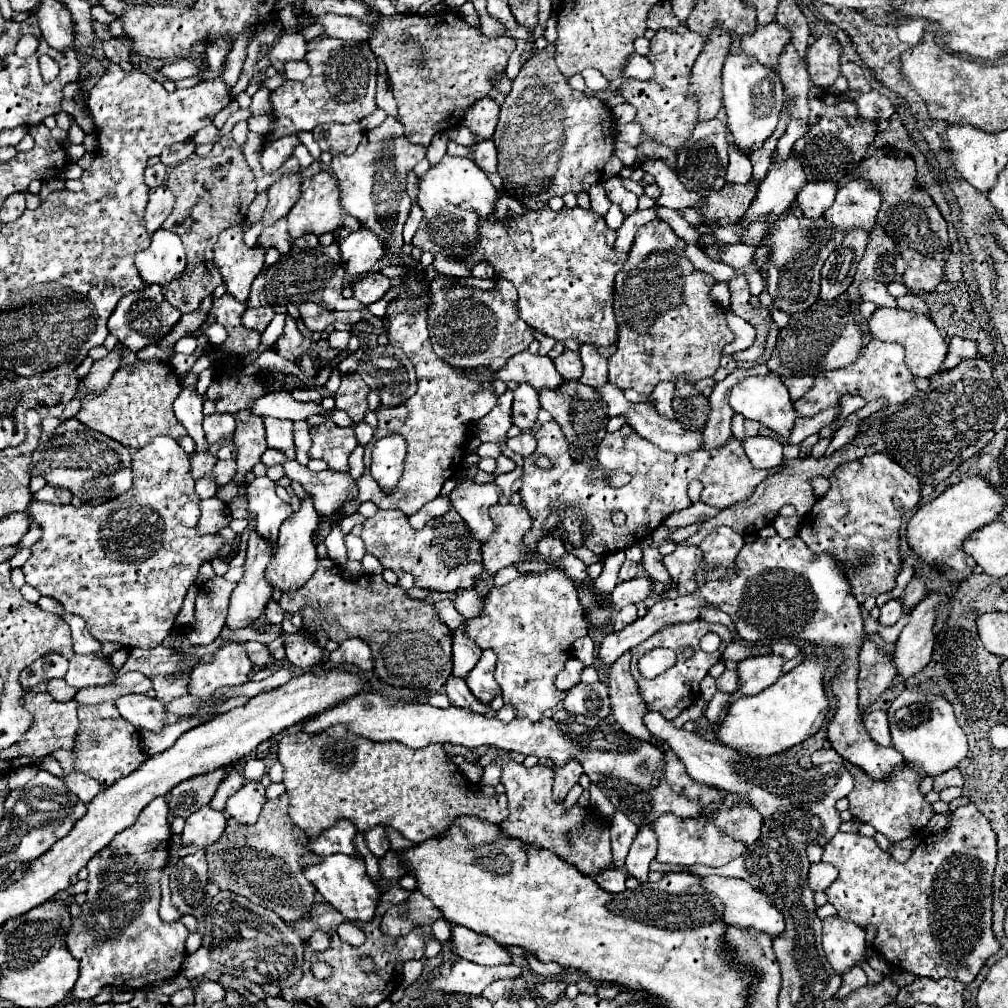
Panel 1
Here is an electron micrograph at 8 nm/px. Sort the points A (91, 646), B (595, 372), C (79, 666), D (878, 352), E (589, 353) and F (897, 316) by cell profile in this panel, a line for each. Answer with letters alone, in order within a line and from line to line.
A
B E
C
D
F

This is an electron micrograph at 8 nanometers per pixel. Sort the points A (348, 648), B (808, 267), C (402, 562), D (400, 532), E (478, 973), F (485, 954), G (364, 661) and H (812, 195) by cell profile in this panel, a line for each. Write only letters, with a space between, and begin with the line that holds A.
A G
B
C D
E
F
H

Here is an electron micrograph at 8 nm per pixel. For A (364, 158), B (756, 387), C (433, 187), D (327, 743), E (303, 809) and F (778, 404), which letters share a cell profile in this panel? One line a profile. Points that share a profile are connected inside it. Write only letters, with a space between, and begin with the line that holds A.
A
B F
C
D E

